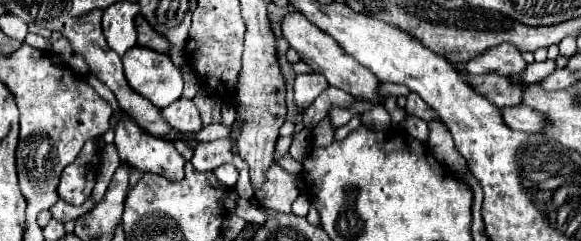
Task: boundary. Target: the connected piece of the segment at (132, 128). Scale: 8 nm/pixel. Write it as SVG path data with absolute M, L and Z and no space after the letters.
M123 113L119 117L119 121L115 121L115 145L119 149L119 157L121 161L125 161L129 167L135 167L143 173L157 173L157 175L163 175L167 177L169 181L181 181L185 177L185 159L177 153L173 141L165 141L165 139L157 139L157 137L151 137L149 133L145 133L135 121L131 115Z

